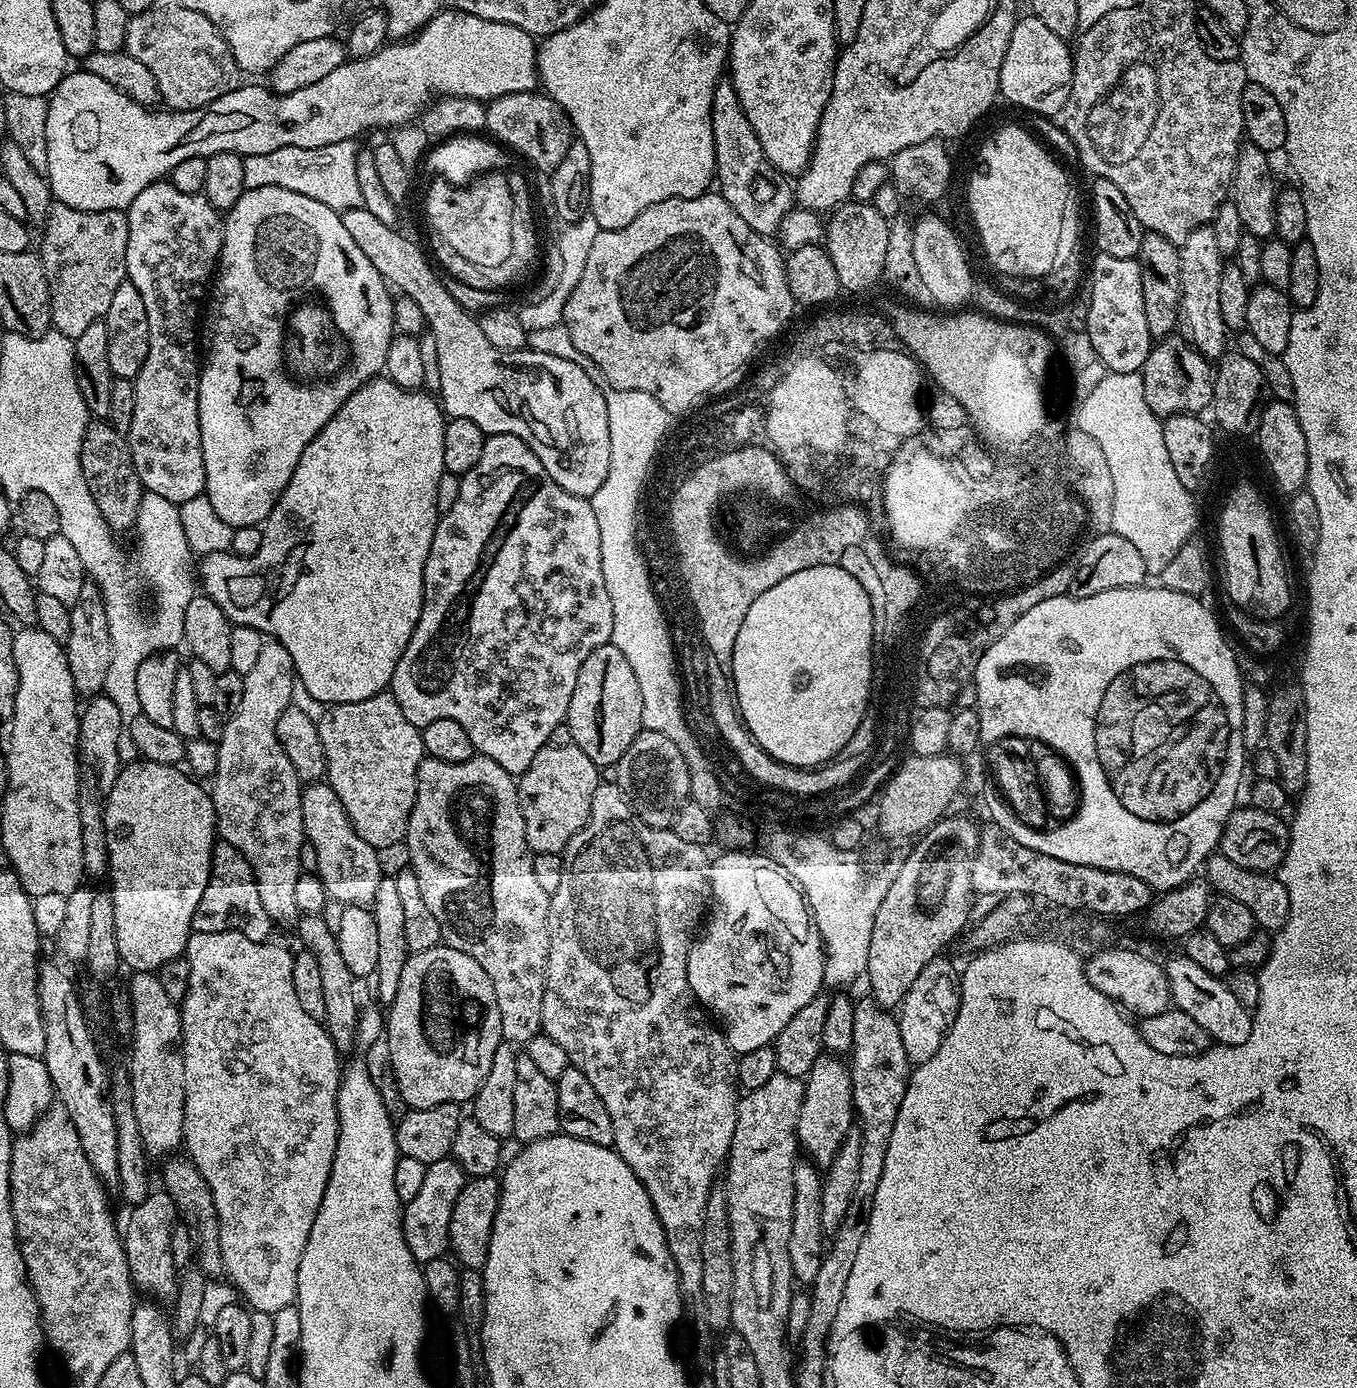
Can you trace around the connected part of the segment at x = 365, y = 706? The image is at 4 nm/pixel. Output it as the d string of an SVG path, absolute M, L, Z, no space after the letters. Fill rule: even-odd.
M385 690L362 702L325 707L318 734L326 754L326 782L345 807L354 830L377 850L399 845L414 806L418 766L426 755L423 731L411 724L391 691Z

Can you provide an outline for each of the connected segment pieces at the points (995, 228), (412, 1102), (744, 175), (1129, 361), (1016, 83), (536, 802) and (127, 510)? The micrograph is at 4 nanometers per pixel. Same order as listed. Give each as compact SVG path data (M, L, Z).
M1000 128L980 148L976 169L968 180L968 208L980 235L980 244L988 260L1008 276L1047 277L1054 266L1058 238L1062 227L1062 212L1070 191L1064 168L1024 128Z
M447 946L413 952L406 966L402 966L402 982L398 982L398 994L386 1012L386 1037L393 1064L397 1090L401 1092L409 1109L429 1108L439 1104L459 1104L471 1101L482 1086L486 1074L490 1074L490 1062L494 1050L502 1042L500 1031L502 1018L498 1014L498 998L494 998L494 986L470 954Z
M721 78L714 86L714 102L710 106L710 126L714 130L714 158L718 191L734 209L734 214L750 226L759 236L775 237L782 226L782 218L794 207L794 188L785 176L766 158L742 102L738 102L738 90L734 90L731 79Z
M1103 254L1097 257L1092 264L1092 292L1088 296L1088 337L1108 372L1140 372L1154 343L1146 326L1146 306L1142 306L1144 270L1139 259L1110 258Z
M1021 15L1014 26L1014 34L1010 34L1006 58L1002 58L1000 96L1028 112L1055 117L1070 94L1072 57L1069 41L1058 38L1058 34L1042 26L1036 16Z
M545 744L534 762L518 778L516 797L522 810L526 842L533 853L563 853L570 838L586 826L594 802L594 790L602 783L601 769L576 744L550 746Z
M93 419L86 426L86 434L82 438L82 478L86 478L86 486L90 486L90 494L98 505L98 514L106 518L113 533L121 534L135 529L136 515L140 499L144 497L145 489L138 478L138 470L134 470L134 458L130 454L128 437L123 432L114 430L107 419Z

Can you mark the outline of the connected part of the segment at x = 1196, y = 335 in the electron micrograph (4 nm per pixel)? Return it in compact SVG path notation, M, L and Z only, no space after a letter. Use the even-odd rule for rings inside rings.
M1201 226L1186 238L1184 244L1179 245L1180 250L1180 273L1182 274L1182 294L1180 295L1180 314L1182 317L1182 328L1185 328L1187 339L1197 352L1203 354L1209 362L1219 361L1226 351L1229 333L1226 331L1221 307L1218 303L1218 286L1220 286L1223 270L1226 265L1226 258L1218 250L1218 242L1214 238L1214 230L1210 226Z

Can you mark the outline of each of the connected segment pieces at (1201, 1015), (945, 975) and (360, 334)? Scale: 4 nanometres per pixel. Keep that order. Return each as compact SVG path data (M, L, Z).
M1183 954L1166 960L1164 972L1170 982L1172 1004L1190 1014L1190 1018L1194 1018L1194 1022L1198 1022L1198 1026L1202 1026L1202 1030L1206 1030L1208 1037L1216 1044L1238 1046L1250 1038L1252 1018L1249 1009L1244 1008L1234 994L1230 994L1227 983L1221 977L1206 974L1202 966L1190 962L1190 958Z
M941 952L922 968L898 1006L896 1017L902 1046L906 1049L909 1064L913 1066L928 1062L938 1052L960 1009L960 972L946 956Z
M272 185L245 190L223 221L224 241L210 292L212 345L200 373L198 414L206 466L204 495L222 522L241 528L263 525L286 490L302 450L354 390L384 372L396 319L389 285L350 238L339 211Z

